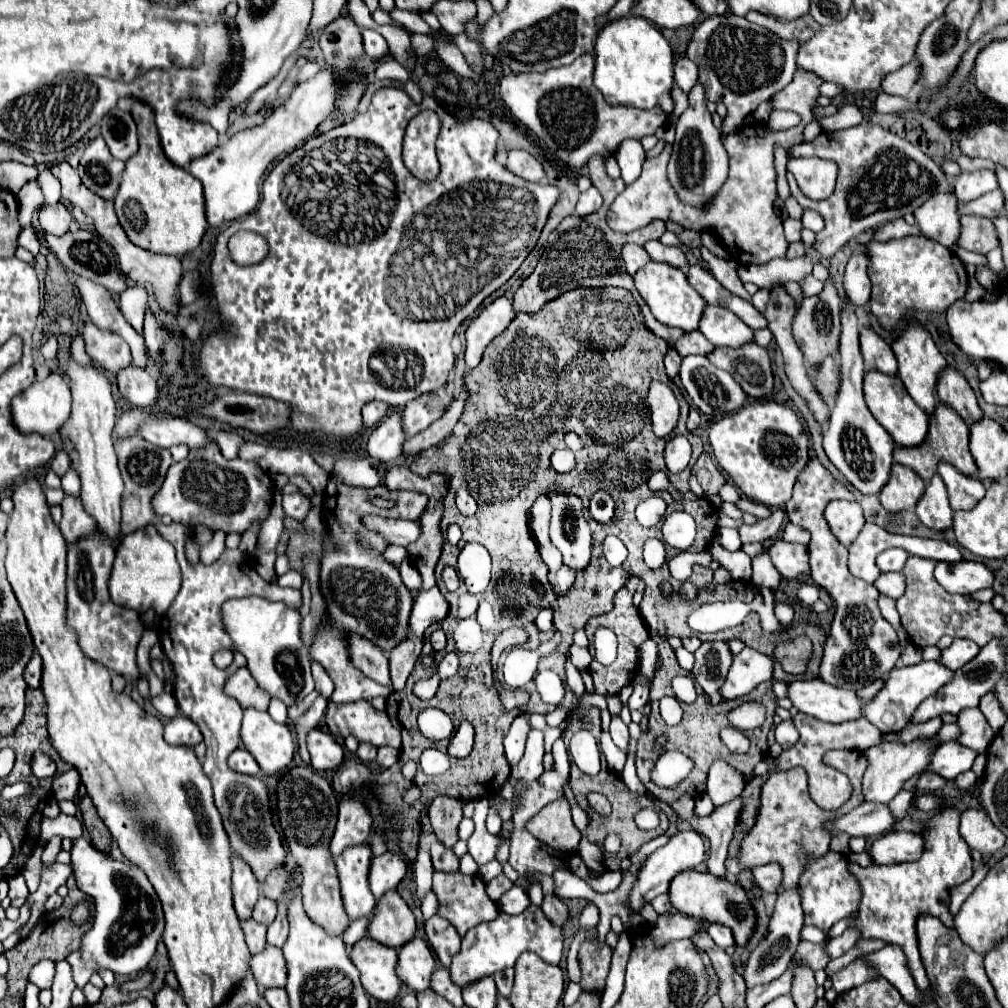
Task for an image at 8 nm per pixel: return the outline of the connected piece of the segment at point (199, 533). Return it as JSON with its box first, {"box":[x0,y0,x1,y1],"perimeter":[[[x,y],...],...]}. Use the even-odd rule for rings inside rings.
{"box":[157,522,303,884],"perimeter":[[[173,522],[169,526],[157,524],[157,528],[161,536],[165,536],[165,540],[169,540],[175,546],[177,560],[179,560],[181,574],[183,574],[181,590],[177,598],[173,600],[173,604],[169,606],[169,612],[161,618],[159,630],[157,630],[165,656],[171,660],[175,674],[177,674],[177,684],[175,684],[173,694],[179,702],[178,715],[187,716],[200,727],[206,746],[205,762],[202,763],[203,770],[213,784],[215,806],[223,818],[223,826],[231,842],[231,852],[239,856],[241,860],[245,860],[251,866],[257,882],[263,884],[273,870],[285,868],[289,858],[287,858],[287,850],[283,848],[281,836],[277,834],[275,824],[273,824],[269,788],[265,786],[265,782],[257,776],[237,774],[227,766],[229,754],[239,746],[243,710],[233,698],[223,694],[223,682],[237,668],[246,666],[246,659],[235,650],[231,636],[225,632],[221,606],[225,604],[225,600],[231,600],[231,598],[261,596],[267,600],[283,602],[285,606],[297,610],[303,604],[301,590],[281,588],[279,584],[265,582],[257,574],[253,556],[247,556],[241,550],[225,548],[221,558],[209,566],[205,566],[203,562],[191,564],[185,556],[187,540],[195,538],[199,546],[205,546],[213,538],[213,530],[203,524],[193,528],[181,522]],[[219,650],[233,650],[233,662],[231,666],[223,670],[217,668],[213,662],[213,654]]]}

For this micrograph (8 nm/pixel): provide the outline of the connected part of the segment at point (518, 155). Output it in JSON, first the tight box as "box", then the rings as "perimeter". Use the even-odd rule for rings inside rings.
{"box":[507,150,545,182],"perimeter":[[[511,150],[507,158],[507,168],[529,182],[543,182],[545,170],[537,158],[533,158],[525,150]]]}

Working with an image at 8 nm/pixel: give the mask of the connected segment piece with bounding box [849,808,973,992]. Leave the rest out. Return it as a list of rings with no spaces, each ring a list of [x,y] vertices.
[[[945,808],[929,822],[929,828],[925,830],[925,850],[919,860],[869,868],[861,868],[857,862],[849,862],[849,870],[857,876],[863,888],[859,914],[849,928],[859,932],[859,940],[881,938],[887,944],[897,944],[905,952],[907,968],[915,980],[915,986],[921,992],[927,992],[929,980],[919,956],[915,920],[921,912],[925,912],[943,920],[945,926],[953,926],[953,916],[949,914],[949,892],[973,876],[969,846],[959,834],[959,812]]]

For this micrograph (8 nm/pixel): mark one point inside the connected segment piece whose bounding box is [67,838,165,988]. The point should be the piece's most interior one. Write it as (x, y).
(128, 914)

